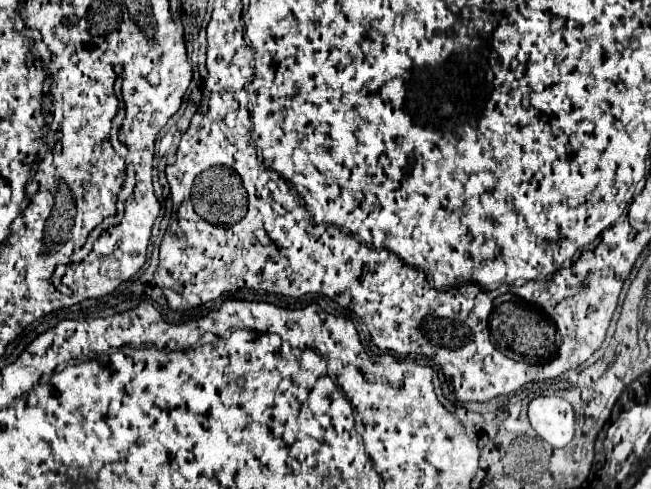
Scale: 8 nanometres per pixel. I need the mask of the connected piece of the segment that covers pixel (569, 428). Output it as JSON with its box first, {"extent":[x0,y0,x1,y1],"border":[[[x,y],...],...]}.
{"extent":[529,397,573,447],"border":[[[535,397],[529,403],[529,423],[553,447],[565,447],[573,439],[573,407],[561,397]]]}

